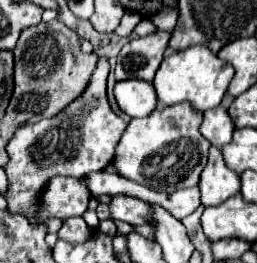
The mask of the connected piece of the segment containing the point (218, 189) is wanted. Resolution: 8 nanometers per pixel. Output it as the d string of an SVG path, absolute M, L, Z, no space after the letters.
M214 146L210 148L210 158L200 176L198 188L204 206L218 206L240 190L240 176L224 164L220 148L218 150Z

